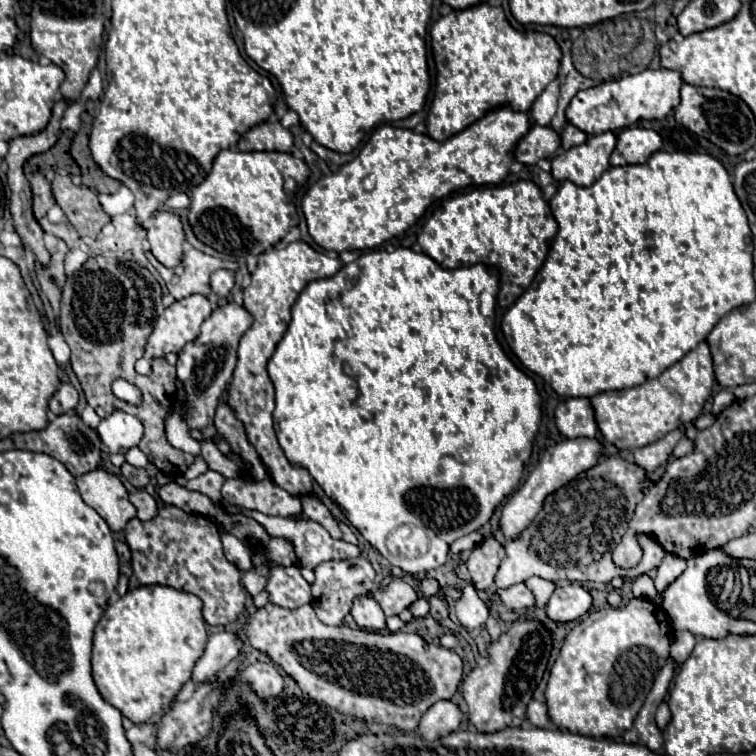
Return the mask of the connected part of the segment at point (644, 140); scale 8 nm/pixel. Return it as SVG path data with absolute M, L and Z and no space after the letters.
M626 128L618 134L616 148L610 156L610 166L642 164L648 156L662 148L662 140L654 130Z

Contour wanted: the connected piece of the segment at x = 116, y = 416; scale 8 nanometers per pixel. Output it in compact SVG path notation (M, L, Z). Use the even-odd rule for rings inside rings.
M116 410L100 422L96 432L98 432L102 444L112 454L116 454L116 452L124 454L126 450L138 446L138 442L142 438L142 422L132 414Z

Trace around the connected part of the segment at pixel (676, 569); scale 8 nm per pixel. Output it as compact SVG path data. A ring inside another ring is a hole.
M666 554L664 556L662 564L656 568L656 578L654 578L656 590L658 590L658 598L654 600L656 604L660 604L660 592L664 592L664 588L672 580L676 580L676 576L680 576L680 572L684 572L684 568L686 568L686 560L684 558L680 558L676 554Z

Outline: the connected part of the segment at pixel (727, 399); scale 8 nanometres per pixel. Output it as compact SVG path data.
M720 390L718 394L714 394L714 408L712 408L712 414L718 416L724 408L728 408L732 402L736 400L736 396L730 392L730 390Z

